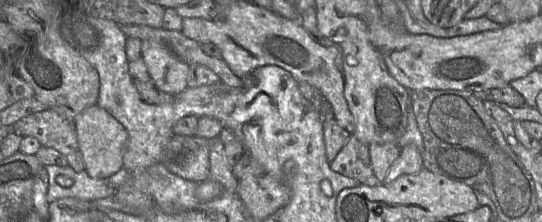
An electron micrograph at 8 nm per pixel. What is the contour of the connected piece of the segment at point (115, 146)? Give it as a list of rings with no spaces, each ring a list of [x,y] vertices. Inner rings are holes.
[[[95,104],[82,111],[74,122],[85,170],[90,177],[108,178],[123,168],[123,154],[127,146],[128,133],[118,120]]]

